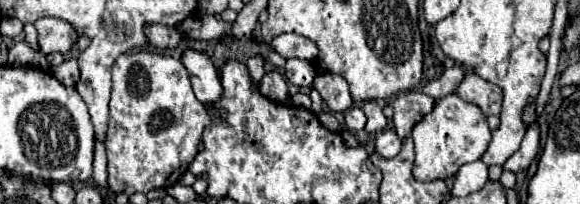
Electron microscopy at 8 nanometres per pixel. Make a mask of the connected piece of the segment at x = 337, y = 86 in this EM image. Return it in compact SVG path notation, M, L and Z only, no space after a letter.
M329 73L323 75L315 75L313 87L319 91L319 95L323 97L323 101L327 103L327 107L337 113L337 111L347 111L353 101L349 95L349 87L345 83L343 77L333 77Z

